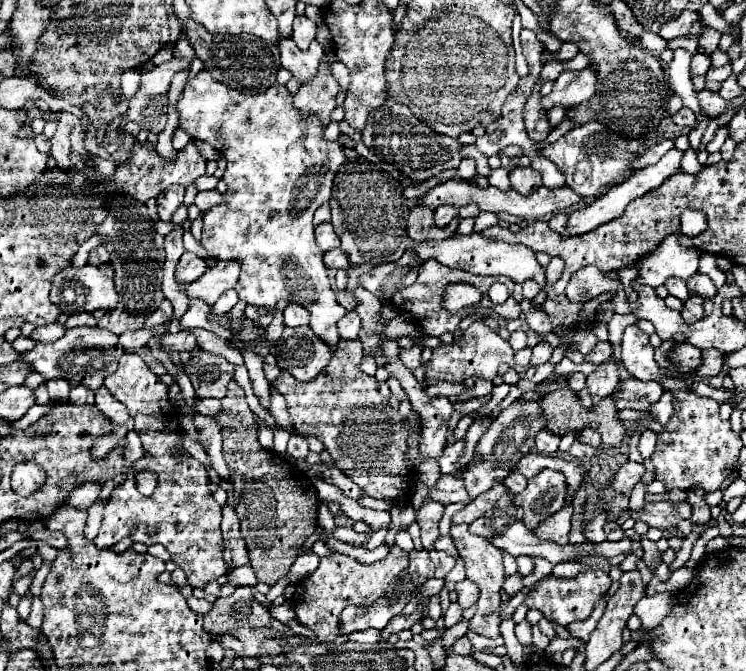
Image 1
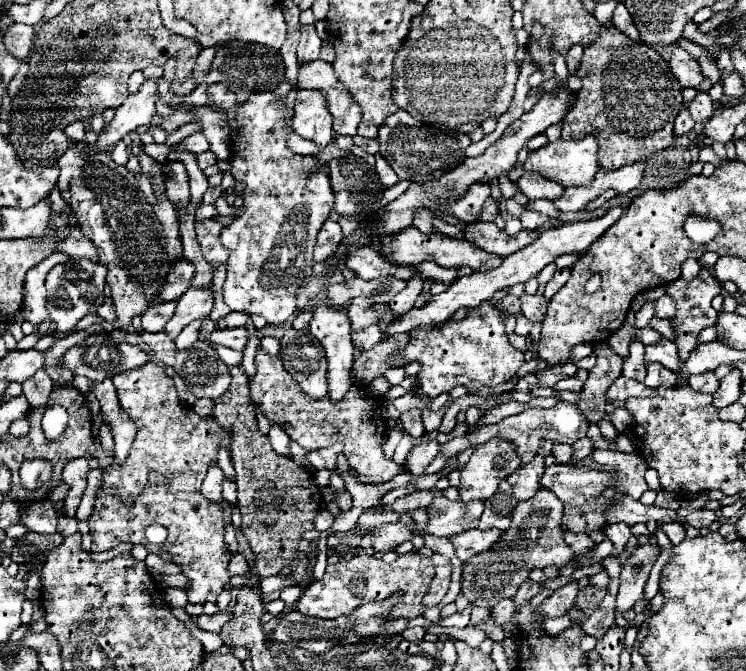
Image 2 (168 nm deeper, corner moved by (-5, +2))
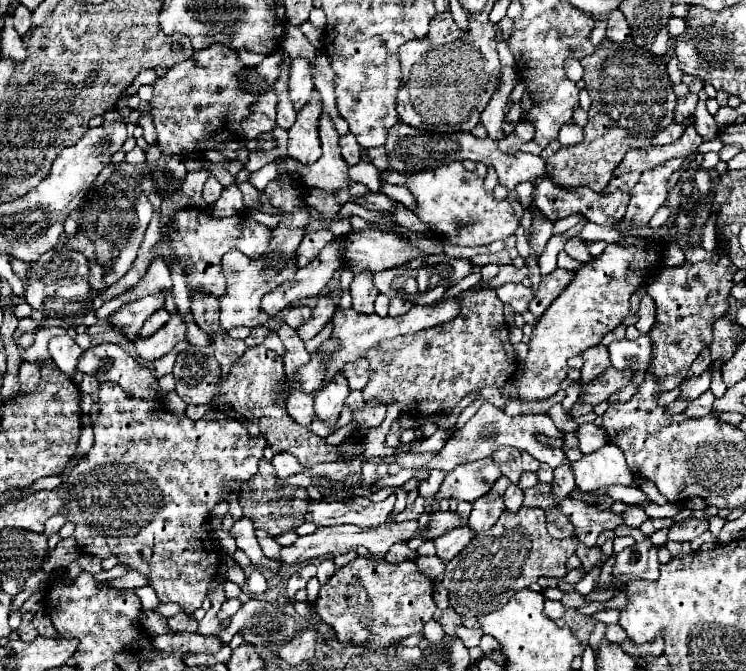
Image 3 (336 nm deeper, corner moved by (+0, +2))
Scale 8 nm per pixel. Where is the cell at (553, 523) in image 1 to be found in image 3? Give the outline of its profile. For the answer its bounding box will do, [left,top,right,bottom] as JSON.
[576,543,602,571]

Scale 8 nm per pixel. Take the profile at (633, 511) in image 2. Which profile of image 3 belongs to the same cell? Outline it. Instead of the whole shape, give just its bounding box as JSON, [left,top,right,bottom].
[560,497,624,545]

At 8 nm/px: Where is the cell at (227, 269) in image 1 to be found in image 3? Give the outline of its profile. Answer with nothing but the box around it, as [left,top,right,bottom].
[136,311,188,361]

